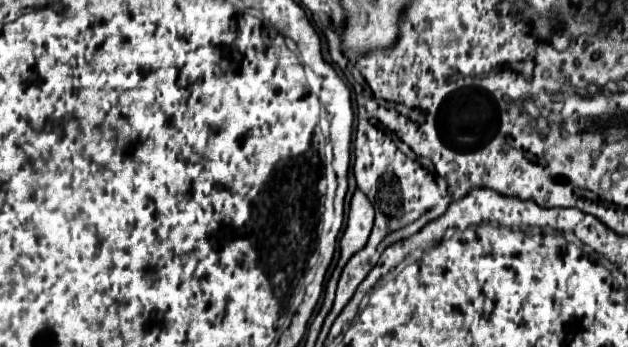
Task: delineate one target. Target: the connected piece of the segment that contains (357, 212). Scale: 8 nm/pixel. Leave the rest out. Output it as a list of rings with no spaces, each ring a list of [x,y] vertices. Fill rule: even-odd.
[[[355,190],[353,198],[351,198],[351,204],[349,204],[349,216],[347,216],[347,226],[345,226],[345,232],[339,240],[339,246],[341,246],[341,256],[339,256],[339,264],[337,264],[337,272],[345,266],[345,262],[365,246],[367,238],[369,238],[369,232],[373,228],[373,216],[375,216],[375,210],[369,202],[369,198],[361,192],[361,190]]]

